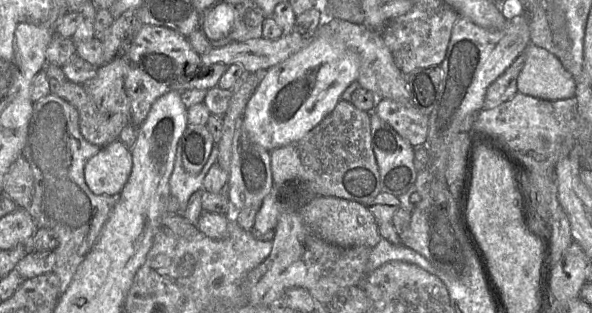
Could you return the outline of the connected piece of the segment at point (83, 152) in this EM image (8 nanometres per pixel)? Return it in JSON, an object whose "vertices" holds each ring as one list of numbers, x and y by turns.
{"vertices":[[50,92,33,103,28,135,21,152,29,163,34,177,32,202,27,210,38,228,51,230,57,239,53,272,59,277,61,293,68,288,79,265,97,242,118,199,117,196,94,194,85,182,85,164,100,150,101,147,88,142,82,136,79,128,79,113,69,102]]}

